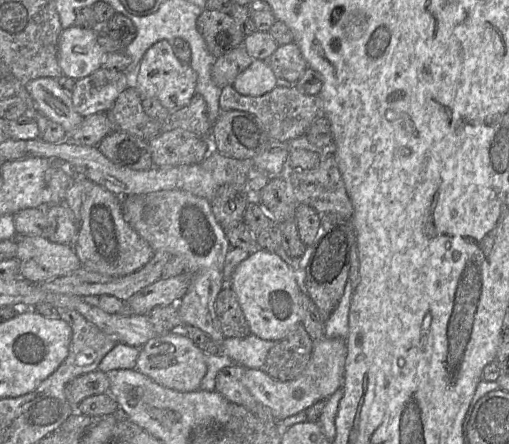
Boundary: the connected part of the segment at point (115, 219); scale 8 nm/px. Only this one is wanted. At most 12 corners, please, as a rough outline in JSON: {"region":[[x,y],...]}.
{"region":[[73,171],[82,198],[74,250],[82,267],[122,277],[151,246],[121,198]]}

